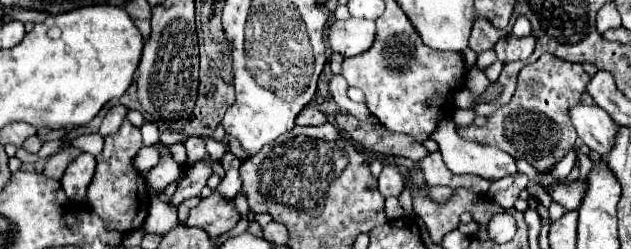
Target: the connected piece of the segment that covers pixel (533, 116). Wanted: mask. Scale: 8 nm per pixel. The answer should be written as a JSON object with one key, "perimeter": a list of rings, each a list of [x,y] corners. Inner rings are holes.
{"perimeter":[[[541,54],[541,58],[529,66],[525,66],[519,72],[517,78],[517,90],[511,98],[511,102],[507,106],[501,106],[495,114],[487,116],[487,122],[483,126],[467,126],[467,128],[459,128],[459,136],[467,138],[467,140],[479,140],[487,146],[497,146],[501,150],[509,150],[509,154],[515,160],[527,160],[533,168],[537,168],[539,172],[555,166],[573,146],[577,140],[575,128],[569,122],[569,110],[575,104],[581,104],[581,96],[585,94],[587,88],[587,78],[591,78],[581,64],[569,64],[553,54]]]}

